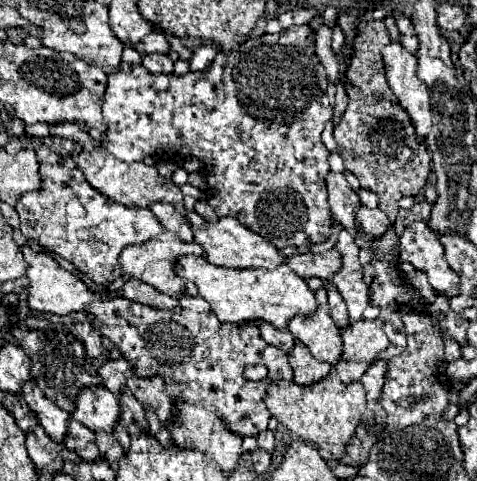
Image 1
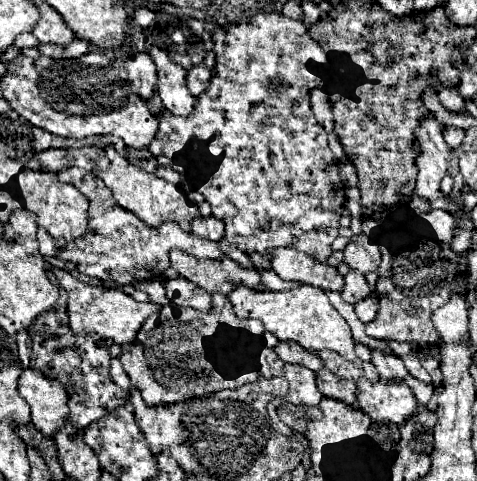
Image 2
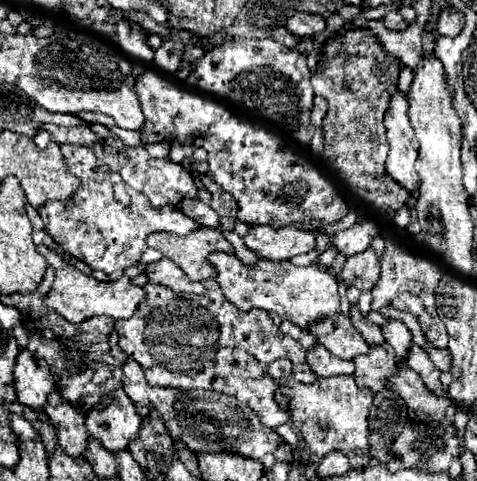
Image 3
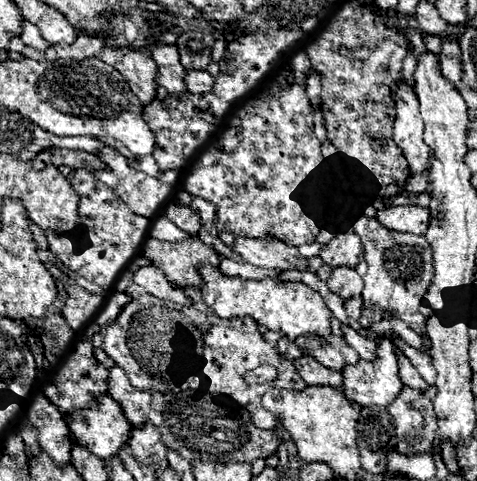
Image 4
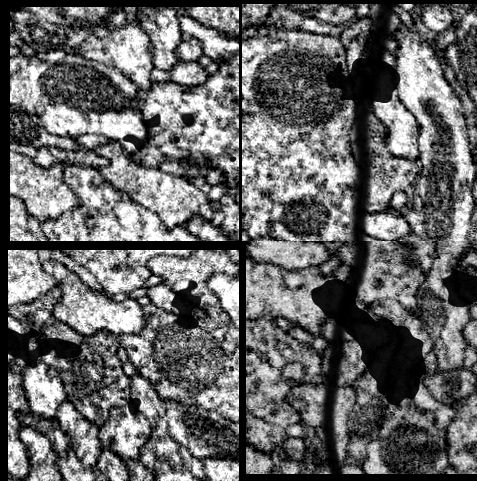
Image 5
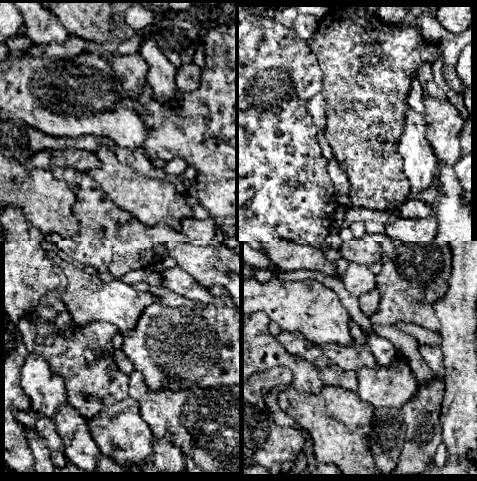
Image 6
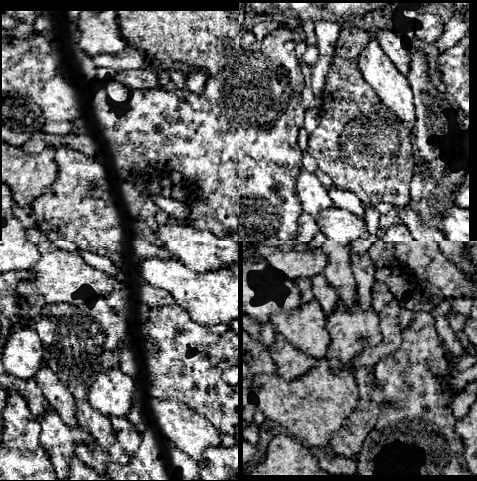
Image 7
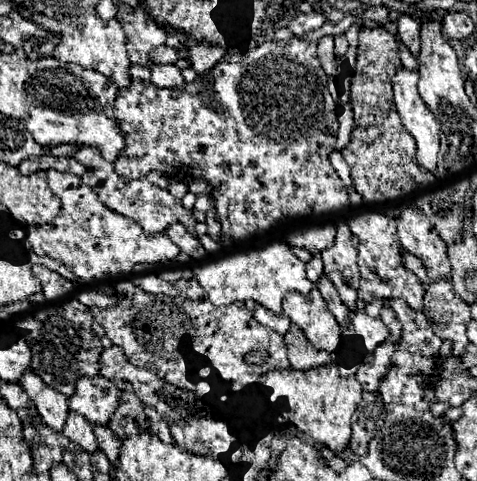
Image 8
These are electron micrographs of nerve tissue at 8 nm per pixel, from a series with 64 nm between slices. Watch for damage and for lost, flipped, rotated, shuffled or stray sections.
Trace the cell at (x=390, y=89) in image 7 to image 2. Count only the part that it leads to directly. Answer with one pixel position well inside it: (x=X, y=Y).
(x=434, y=158)

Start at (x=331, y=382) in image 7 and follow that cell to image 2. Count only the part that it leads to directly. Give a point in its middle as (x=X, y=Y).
(x=337, y=431)

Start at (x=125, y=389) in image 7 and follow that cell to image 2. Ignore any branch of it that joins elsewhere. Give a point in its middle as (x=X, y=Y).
(x=119, y=442)

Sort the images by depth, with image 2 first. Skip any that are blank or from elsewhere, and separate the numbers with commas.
2, 6, 4, 3, 5, 8, 1, 7

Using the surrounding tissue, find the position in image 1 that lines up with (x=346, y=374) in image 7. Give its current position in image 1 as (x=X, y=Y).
(x=353, y=377)

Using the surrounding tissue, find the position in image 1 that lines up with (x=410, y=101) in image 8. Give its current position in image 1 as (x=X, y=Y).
(x=404, y=87)

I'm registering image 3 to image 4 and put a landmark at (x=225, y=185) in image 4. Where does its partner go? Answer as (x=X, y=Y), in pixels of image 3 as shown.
(x=248, y=179)

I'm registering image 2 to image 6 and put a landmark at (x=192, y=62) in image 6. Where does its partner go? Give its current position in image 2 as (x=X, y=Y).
(x=196, y=60)

